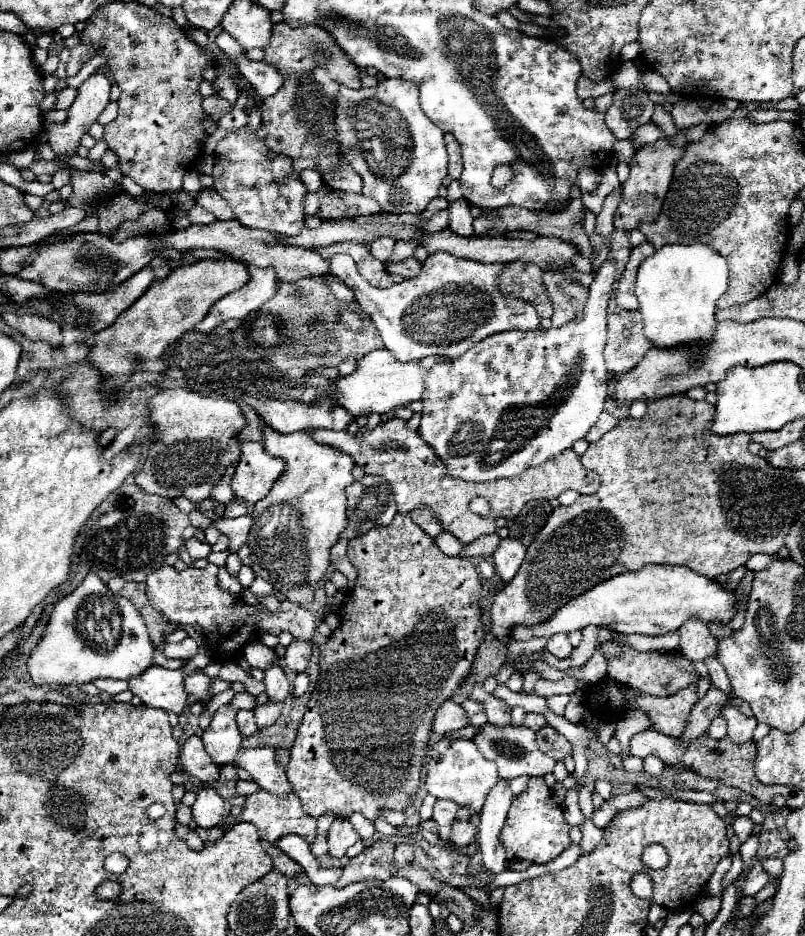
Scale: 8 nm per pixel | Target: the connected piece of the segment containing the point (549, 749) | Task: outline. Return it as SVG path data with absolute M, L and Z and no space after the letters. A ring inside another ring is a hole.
M543 726L539 732L537 732L537 742L539 742L539 748L541 748L541 752L545 752L547 756L551 756L553 760L563 760L565 756L572 755L572 747L565 738L565 736L561 736L555 728L551 728L551 726Z

